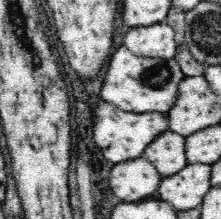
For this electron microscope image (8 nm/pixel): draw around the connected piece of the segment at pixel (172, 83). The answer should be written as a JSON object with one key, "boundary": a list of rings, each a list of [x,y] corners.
{"boundary":[[[124,44],[115,48],[109,60],[109,68],[100,87],[100,98],[104,102],[116,105],[126,112],[135,113],[166,113],[172,108],[178,96],[178,84],[185,76],[176,60],[165,60],[162,57],[138,57]]]}

